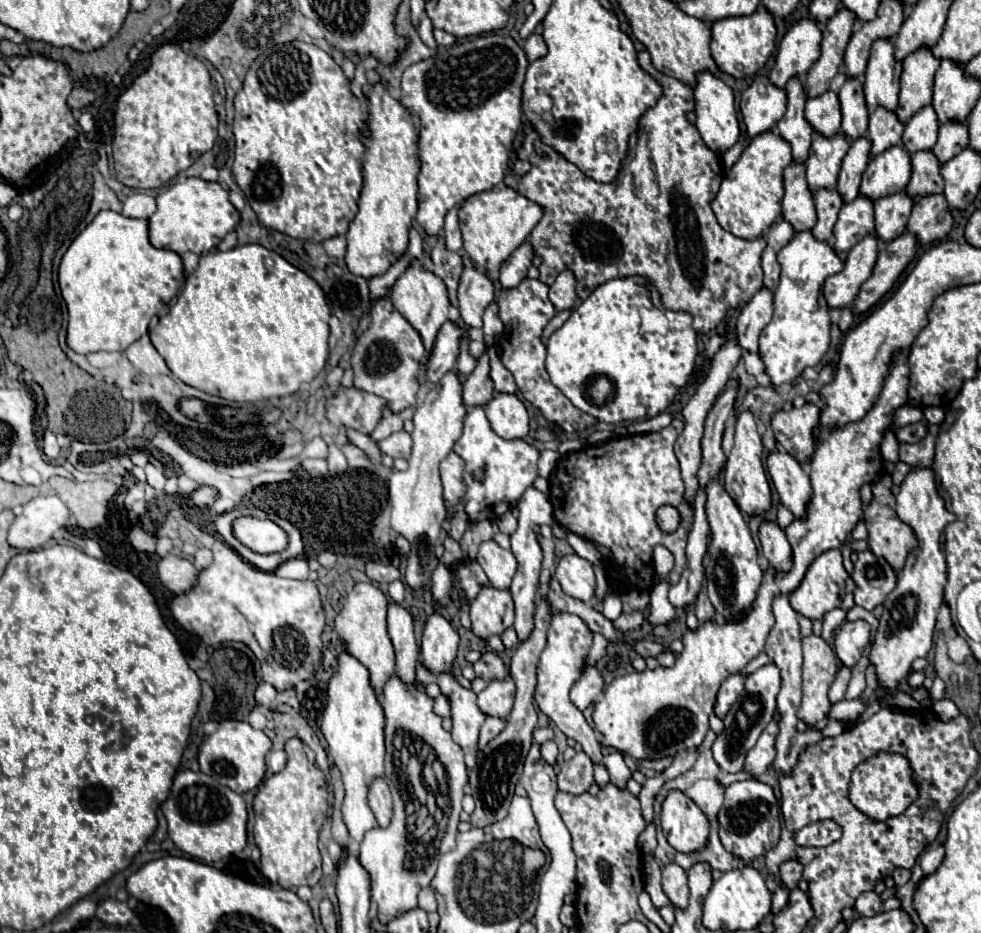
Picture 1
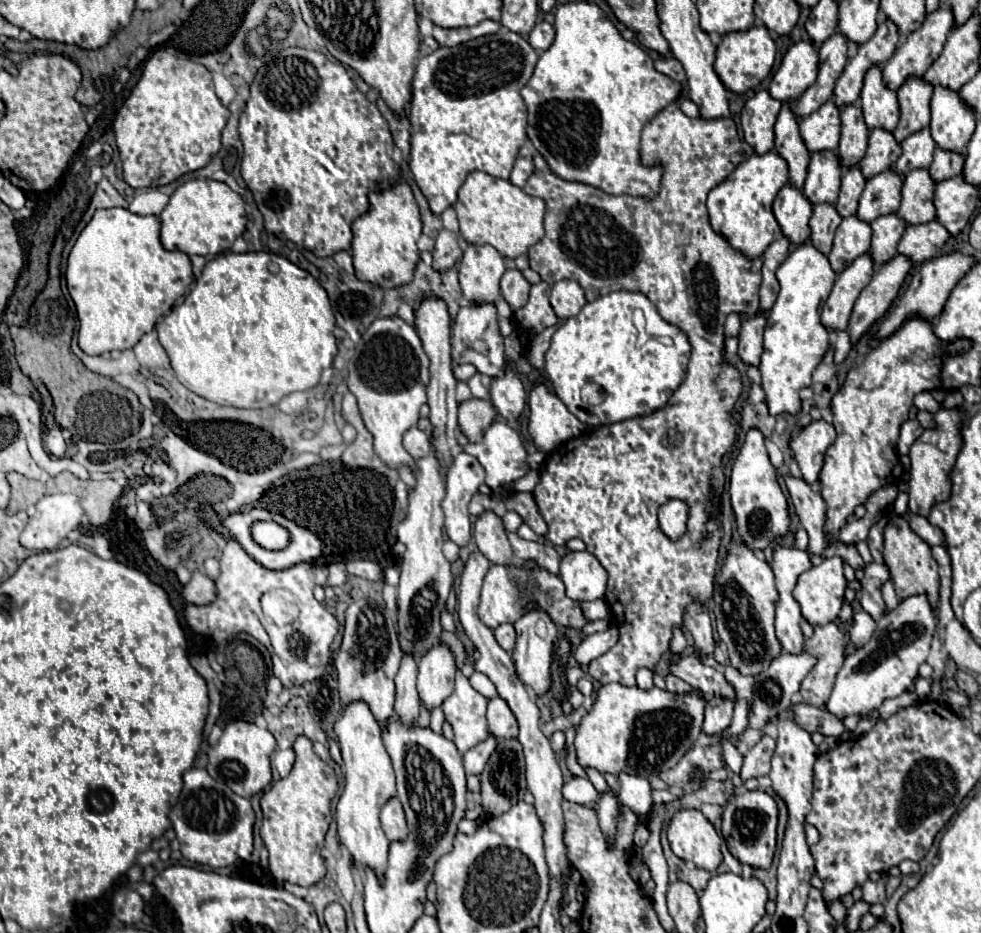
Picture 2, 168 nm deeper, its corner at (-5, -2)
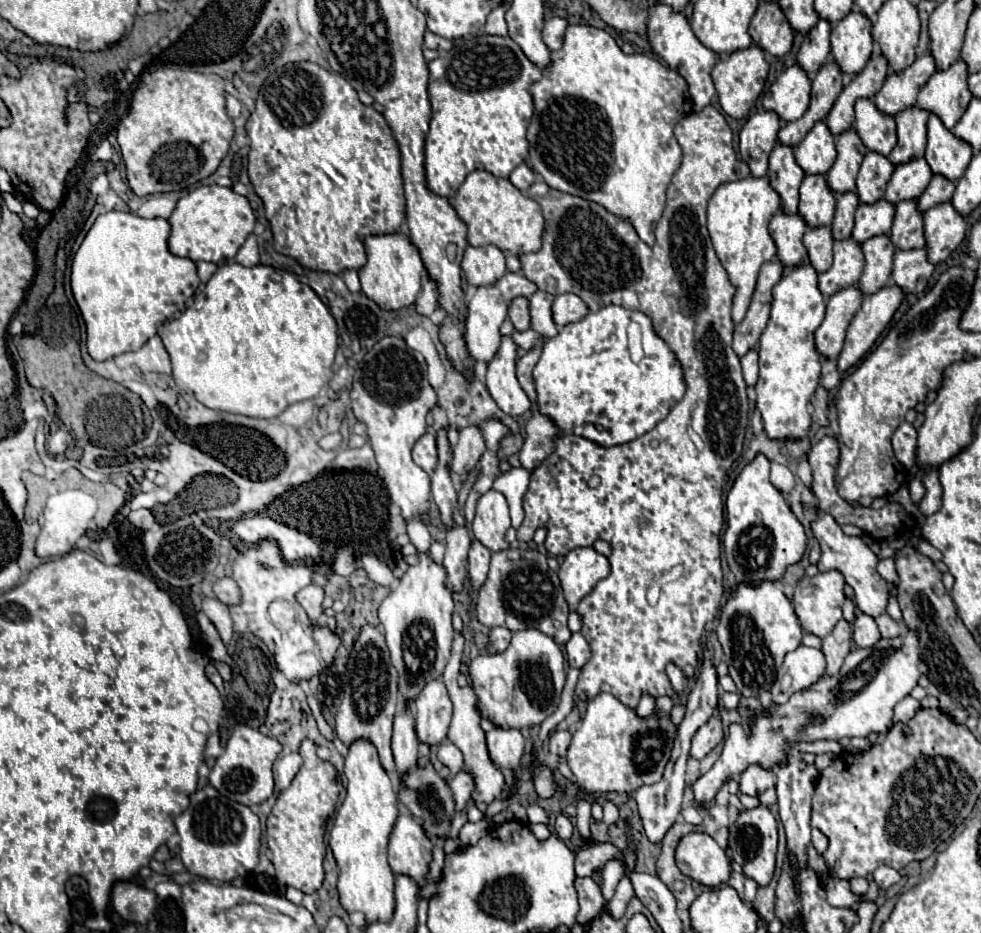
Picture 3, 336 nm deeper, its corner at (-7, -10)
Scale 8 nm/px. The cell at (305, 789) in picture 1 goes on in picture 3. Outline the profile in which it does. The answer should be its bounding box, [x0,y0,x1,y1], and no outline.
[266,739,340,895]

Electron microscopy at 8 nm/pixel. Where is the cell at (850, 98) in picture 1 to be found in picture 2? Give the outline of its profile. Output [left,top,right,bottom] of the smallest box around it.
[838,105,868,167]

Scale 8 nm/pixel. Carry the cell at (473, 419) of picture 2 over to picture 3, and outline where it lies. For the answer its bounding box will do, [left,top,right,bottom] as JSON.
[450,427,486,479]

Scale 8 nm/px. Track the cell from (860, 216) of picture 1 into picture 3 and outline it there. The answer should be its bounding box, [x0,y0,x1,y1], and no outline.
[820,239,864,297]

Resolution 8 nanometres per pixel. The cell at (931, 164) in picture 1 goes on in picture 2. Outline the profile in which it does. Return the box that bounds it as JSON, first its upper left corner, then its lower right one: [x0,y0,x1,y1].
[896,169,936,225]

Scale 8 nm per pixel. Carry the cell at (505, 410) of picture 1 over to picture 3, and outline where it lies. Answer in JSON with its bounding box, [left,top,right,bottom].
[486,337,530,417]

